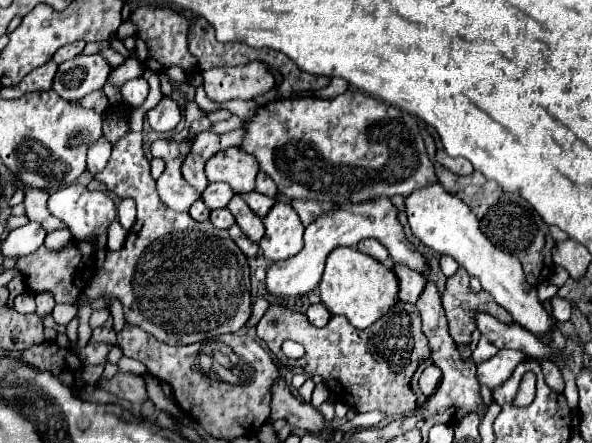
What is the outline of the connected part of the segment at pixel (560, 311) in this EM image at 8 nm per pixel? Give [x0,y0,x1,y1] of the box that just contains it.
[551,296,571,322]

